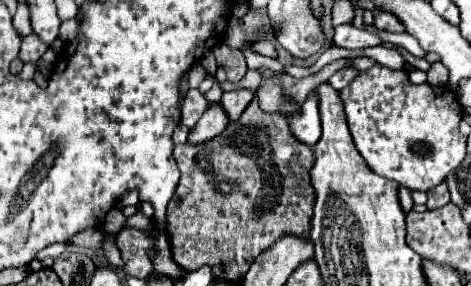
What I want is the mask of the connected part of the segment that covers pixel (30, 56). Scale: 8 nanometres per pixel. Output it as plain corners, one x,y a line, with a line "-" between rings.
28,34
22,38
22,48
18,56
22,62
38,62
46,50
48,46
36,34

